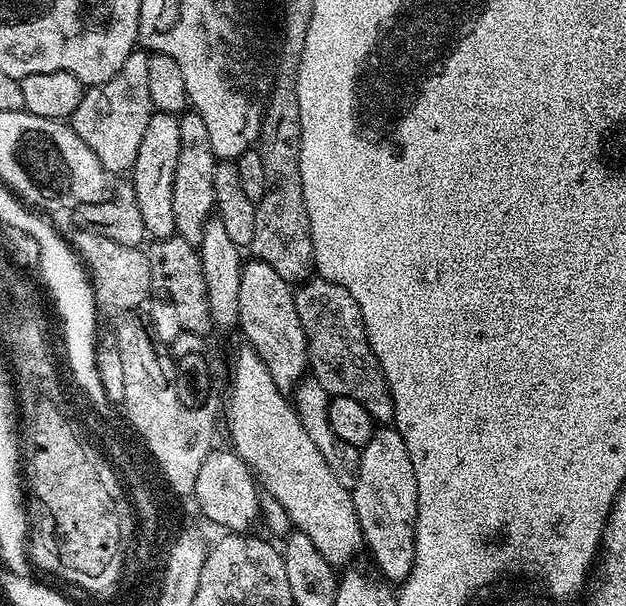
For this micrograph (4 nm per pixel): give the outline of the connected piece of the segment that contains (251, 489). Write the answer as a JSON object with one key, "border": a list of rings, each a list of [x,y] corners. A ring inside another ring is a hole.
{"border":[[[215,447],[208,458],[204,458],[204,466],[200,466],[200,474],[196,474],[192,500],[212,523],[230,534],[249,533],[254,519],[257,521],[260,516],[260,488],[255,473],[229,447]]]}

